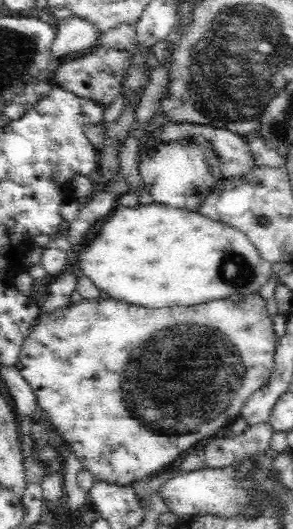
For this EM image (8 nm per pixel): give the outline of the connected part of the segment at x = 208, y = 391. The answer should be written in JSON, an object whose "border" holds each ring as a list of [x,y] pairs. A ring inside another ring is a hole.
{"border":[[[239,293],[227,299],[215,299],[207,303],[193,305],[193,307],[173,306],[162,308],[149,308],[133,303],[125,303],[116,297],[109,297],[106,300],[100,297],[95,299],[83,298],[79,303],[73,303],[55,310],[46,316],[36,320],[32,334],[27,341],[23,342],[22,350],[16,368],[23,374],[23,377],[33,389],[38,403],[49,414],[51,421],[55,424],[58,432],[66,439],[74,456],[81,462],[81,467],[91,472],[94,484],[105,486],[125,487],[134,484],[135,481],[149,479],[155,471],[159,471],[163,465],[169,465],[173,459],[179,456],[179,451],[185,451],[192,445],[155,445],[155,435],[165,437],[185,437],[193,435],[195,439],[207,439],[207,437],[221,435],[225,437],[237,437],[248,427],[248,421],[240,413],[244,403],[270,383],[271,376],[275,371],[275,354],[277,335],[273,328],[273,317],[265,308],[266,299],[259,293]],[[193,329],[215,329],[221,335],[225,335],[225,341],[231,343],[231,359],[223,359],[223,353],[213,353],[213,345],[199,345],[199,339],[187,337]]]}

